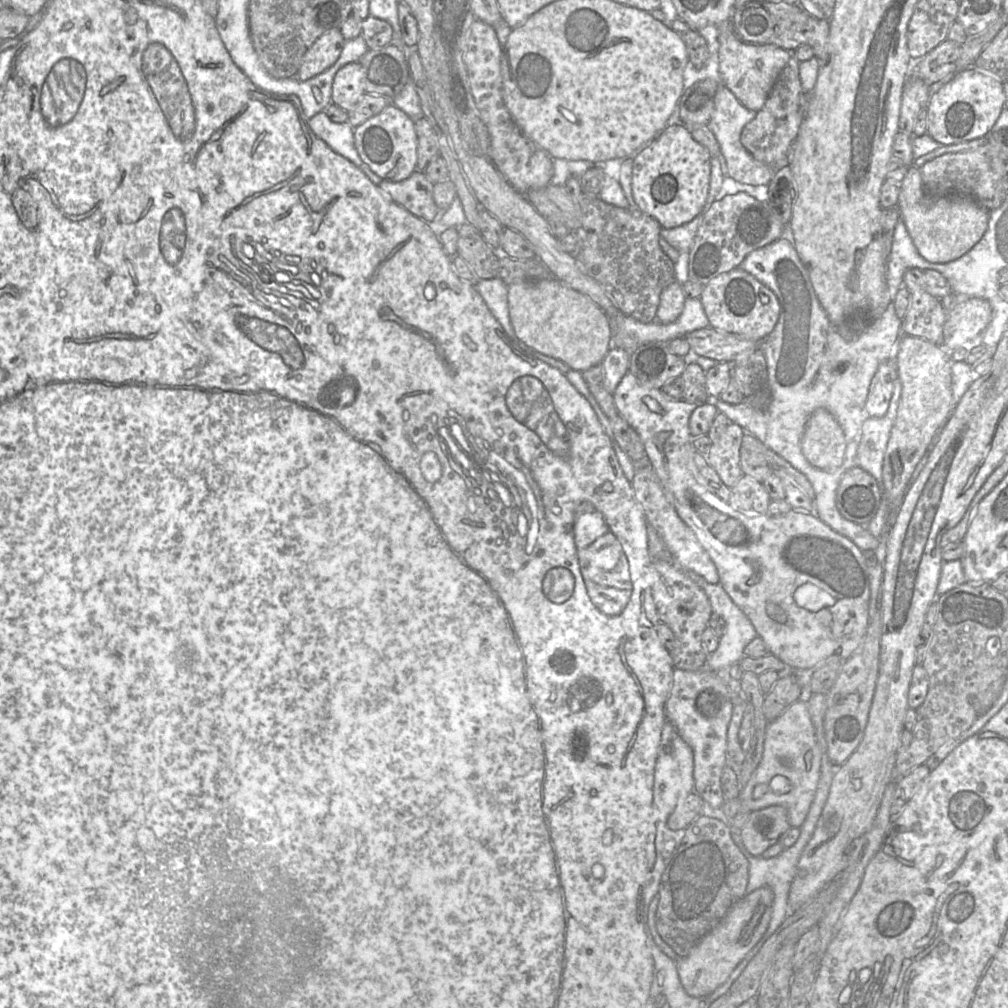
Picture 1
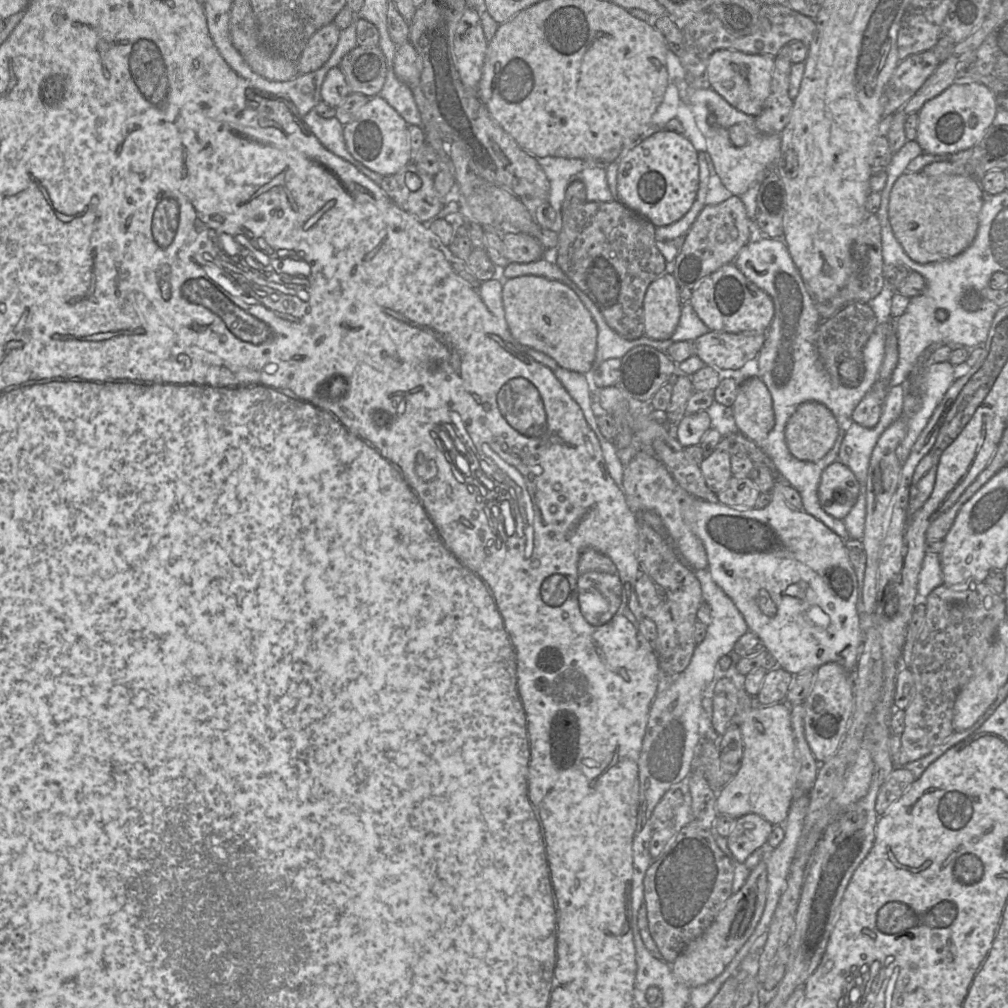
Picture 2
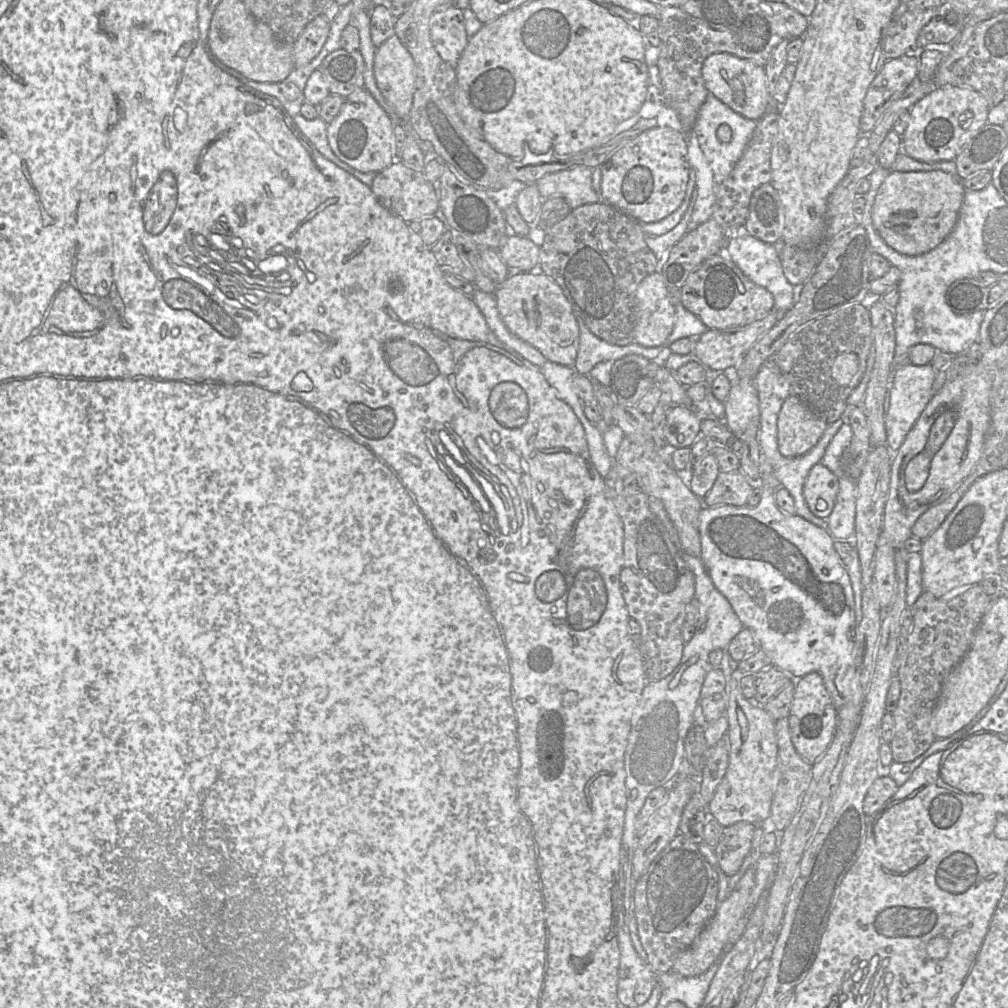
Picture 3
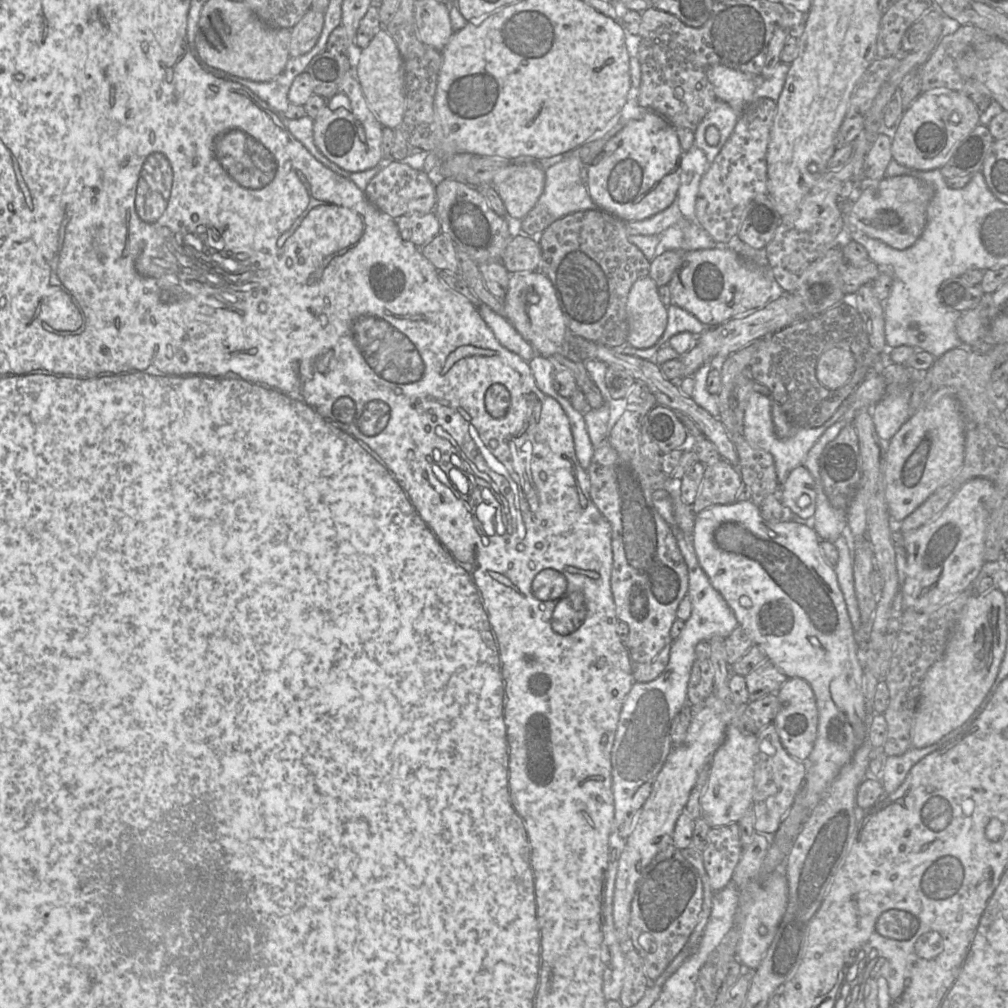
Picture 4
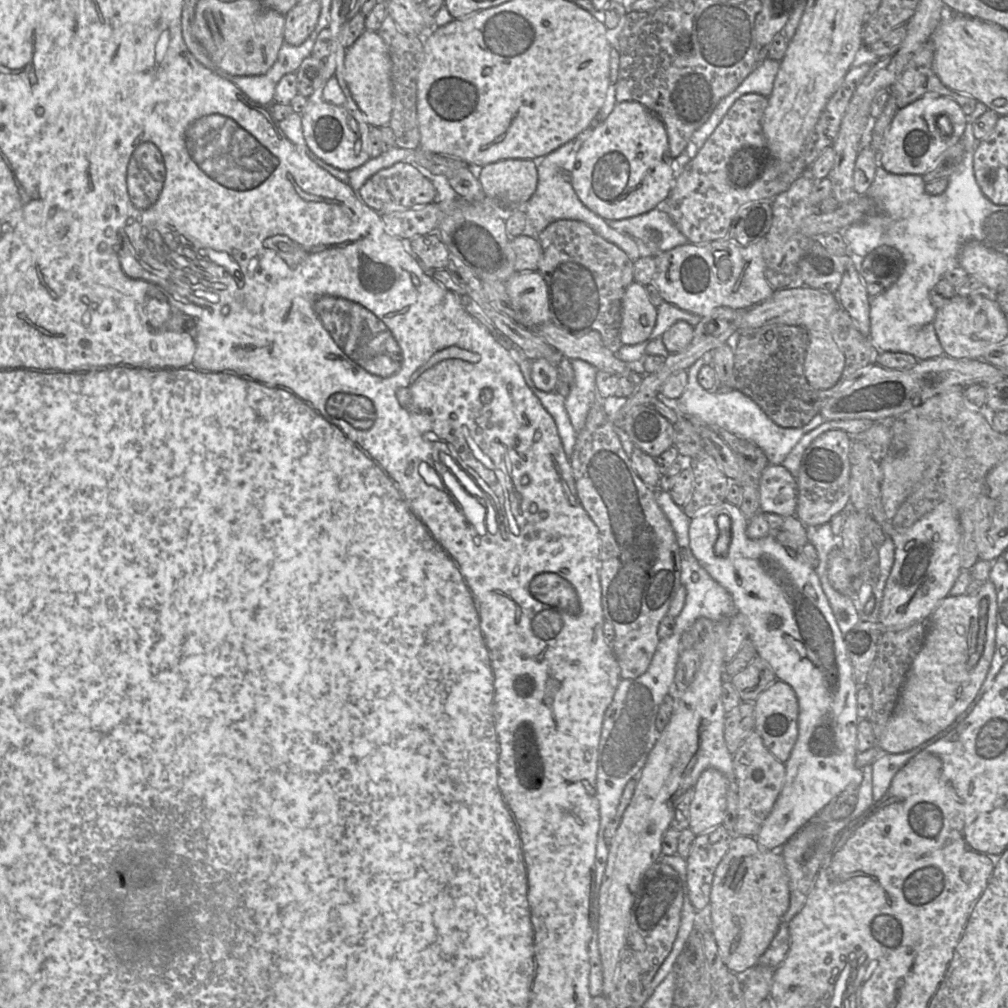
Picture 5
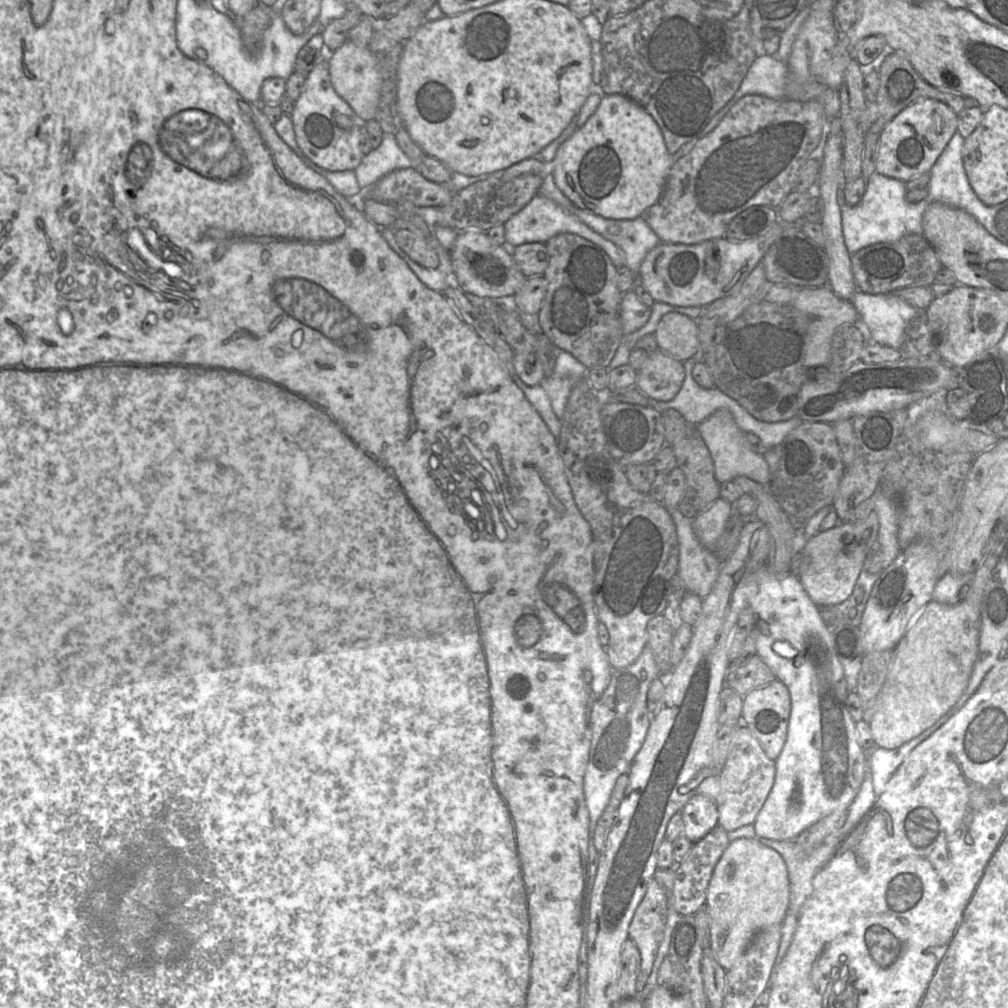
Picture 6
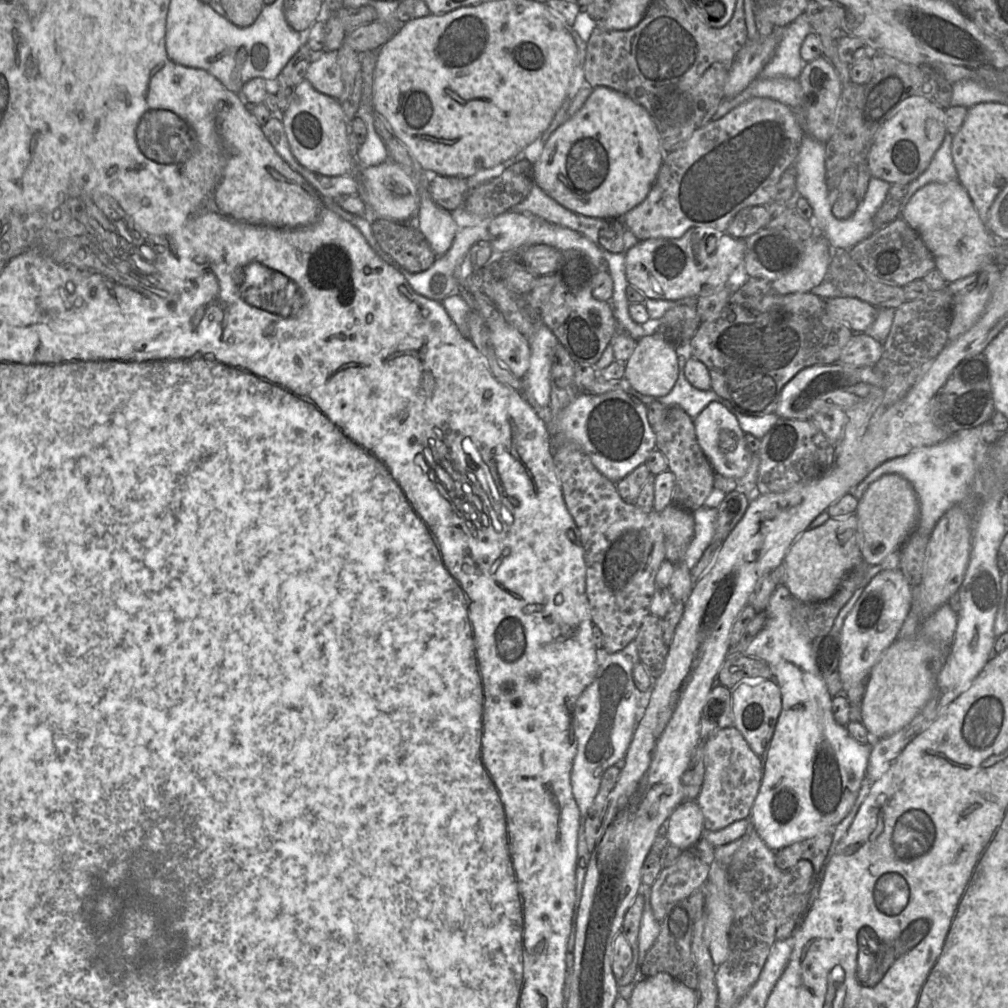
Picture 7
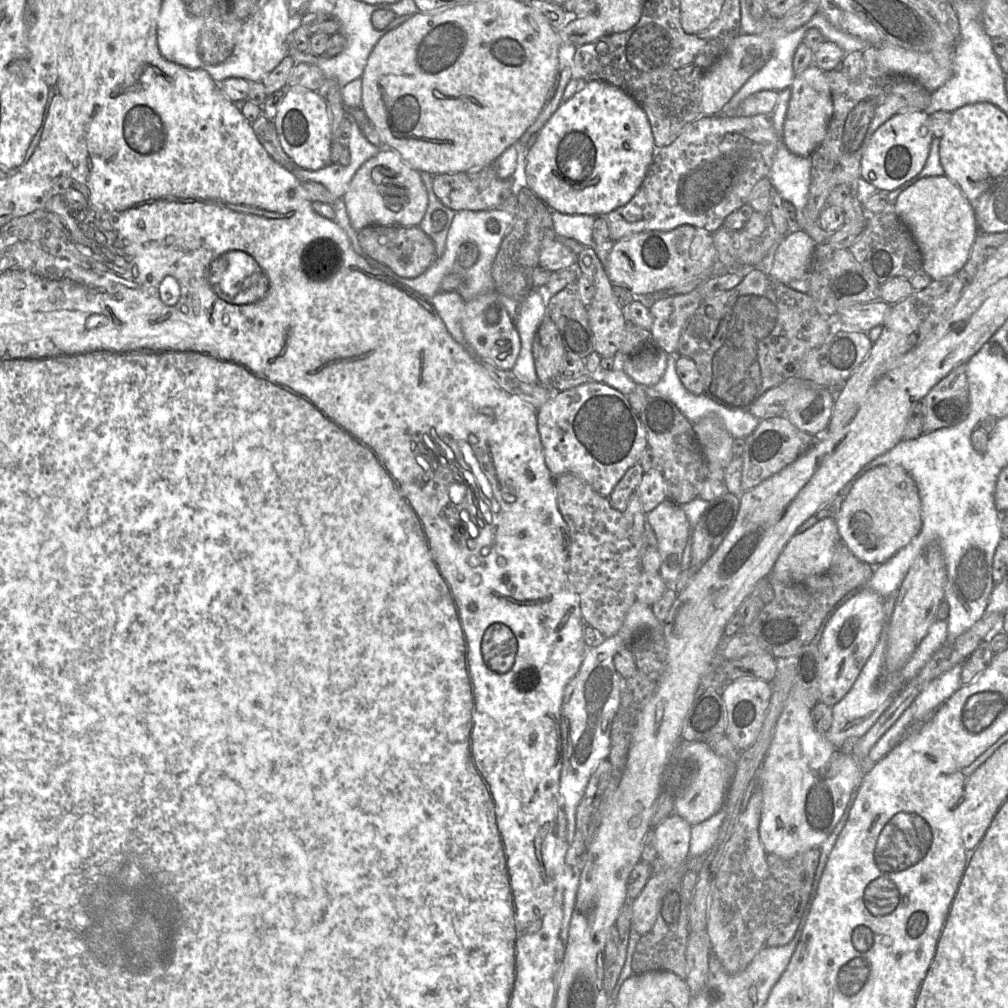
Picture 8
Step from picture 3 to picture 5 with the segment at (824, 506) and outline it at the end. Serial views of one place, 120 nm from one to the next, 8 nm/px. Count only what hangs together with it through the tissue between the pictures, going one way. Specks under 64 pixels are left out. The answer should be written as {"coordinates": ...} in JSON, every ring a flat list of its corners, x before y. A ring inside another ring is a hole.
{"coordinates":[[770,464,763,470,759,481,760,512,795,516,798,498,797,483,782,465]]}

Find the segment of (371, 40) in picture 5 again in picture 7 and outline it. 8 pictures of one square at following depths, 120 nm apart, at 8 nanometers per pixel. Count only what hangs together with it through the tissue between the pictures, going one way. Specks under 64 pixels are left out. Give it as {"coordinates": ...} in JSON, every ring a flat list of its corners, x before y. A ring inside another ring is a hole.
{"coordinates":[[326,51,318,61,312,62,307,69,306,80,308,80,318,92,339,99,344,91,344,82,337,60,337,52]]}

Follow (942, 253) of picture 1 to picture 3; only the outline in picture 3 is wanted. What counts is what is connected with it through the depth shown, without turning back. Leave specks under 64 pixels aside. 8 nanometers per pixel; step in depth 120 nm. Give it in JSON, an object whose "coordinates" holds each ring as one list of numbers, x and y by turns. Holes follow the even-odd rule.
{"coordinates":[[891,171,880,185,872,223,883,240,899,253,916,256,938,246,956,225,966,189,957,175,936,171]]}

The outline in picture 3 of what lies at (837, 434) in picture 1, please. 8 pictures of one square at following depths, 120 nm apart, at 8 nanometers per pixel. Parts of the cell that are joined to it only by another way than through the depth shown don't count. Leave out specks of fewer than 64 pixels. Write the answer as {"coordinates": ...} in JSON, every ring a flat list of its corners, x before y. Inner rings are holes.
{"coordinates":[[789,396,777,419,779,452,785,457,807,453,820,440,828,423,806,402]]}

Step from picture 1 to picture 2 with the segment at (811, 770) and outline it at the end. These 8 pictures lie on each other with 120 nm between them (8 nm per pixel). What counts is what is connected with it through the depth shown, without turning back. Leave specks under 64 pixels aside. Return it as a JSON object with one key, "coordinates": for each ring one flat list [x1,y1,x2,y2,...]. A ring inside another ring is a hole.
{"coordinates":[[781,702,769,706,755,704,738,712,731,724,737,724,740,728,743,754,735,776,717,792,718,815,740,818,753,813,772,825,783,825,794,801,792,791,799,772,790,706]]}

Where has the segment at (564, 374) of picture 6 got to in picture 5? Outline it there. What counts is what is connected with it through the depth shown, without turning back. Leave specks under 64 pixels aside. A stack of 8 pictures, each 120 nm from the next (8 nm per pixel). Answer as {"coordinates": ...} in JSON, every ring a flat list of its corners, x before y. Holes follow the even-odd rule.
{"coordinates":[[571,359,574,379,569,394,565,397,565,408,576,432,586,422,587,414,599,397,596,387,597,369,586,361]]}

